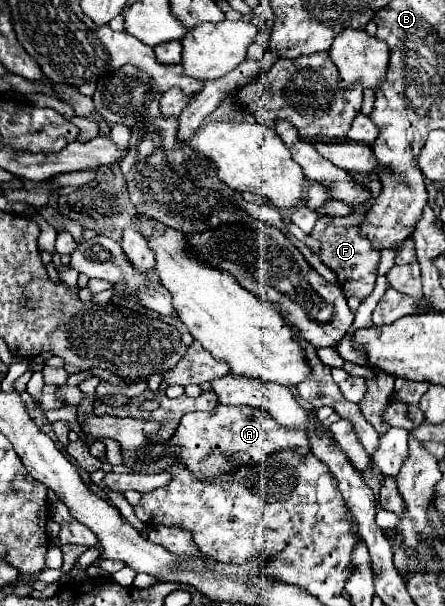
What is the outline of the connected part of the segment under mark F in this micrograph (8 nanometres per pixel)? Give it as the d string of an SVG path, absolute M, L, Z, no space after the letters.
M353 207L353 211L345 217L335 217L329 213L319 213L319 219L309 233L313 239L321 243L319 251L311 251L321 259L323 265L327 265L335 275L337 275L337 285L343 289L345 297L357 297L365 299L371 295L375 289L375 279L377 279L377 265L381 259L381 251L375 251L371 247L371 239L363 239L359 235L359 227L363 223L363 215L367 215L367 207Z

